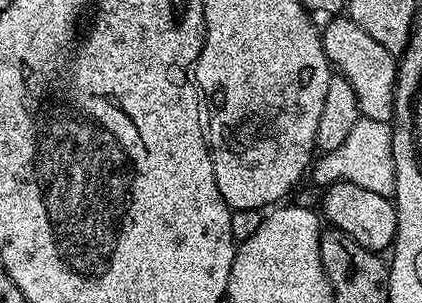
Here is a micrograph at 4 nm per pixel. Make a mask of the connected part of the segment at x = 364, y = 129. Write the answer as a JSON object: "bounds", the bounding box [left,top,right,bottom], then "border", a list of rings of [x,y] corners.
{"bounds":[314,117,396,199],"border":[[[361,117],[358,123],[354,123],[354,131],[350,131],[350,135],[342,142],[342,147],[338,147],[338,151],[323,154],[315,162],[314,169],[324,173],[325,182],[354,183],[358,187],[366,187],[366,191],[374,191],[374,195],[382,195],[389,199],[395,198],[396,172],[394,171],[391,124],[378,119]]]}

